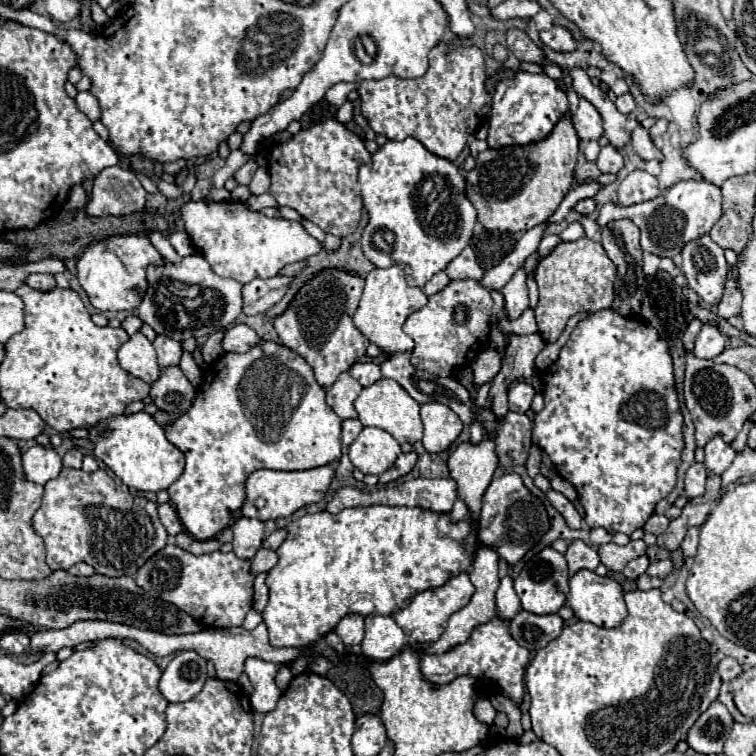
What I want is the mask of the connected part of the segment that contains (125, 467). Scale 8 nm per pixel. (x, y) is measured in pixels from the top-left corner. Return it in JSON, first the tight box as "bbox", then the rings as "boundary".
{"bbox":[89,412,185,492],"boundary":[[[145,412],[101,420],[89,430],[89,440],[95,444],[95,458],[103,460],[125,486],[137,492],[167,490],[185,468],[183,452],[167,440],[165,430]]]}

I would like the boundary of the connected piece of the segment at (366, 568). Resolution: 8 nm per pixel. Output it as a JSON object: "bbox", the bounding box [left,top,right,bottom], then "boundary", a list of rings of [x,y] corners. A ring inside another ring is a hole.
{"bbox":[263,474,549,650],"boundary":[[[503,474],[493,480],[483,494],[483,506],[477,526],[471,518],[453,522],[449,514],[439,514],[423,508],[407,506],[357,506],[343,508],[337,514],[315,512],[305,514],[285,526],[287,536],[277,548],[279,562],[267,572],[269,602],[263,610],[263,622],[269,628],[269,642],[273,648],[301,648],[309,650],[319,638],[333,632],[339,620],[349,612],[357,600],[371,600],[375,614],[391,616],[409,606],[409,602],[423,590],[439,588],[449,578],[465,572],[473,564],[479,546],[493,548],[509,566],[517,564],[549,530],[549,514],[545,504],[533,496],[519,474]]]}

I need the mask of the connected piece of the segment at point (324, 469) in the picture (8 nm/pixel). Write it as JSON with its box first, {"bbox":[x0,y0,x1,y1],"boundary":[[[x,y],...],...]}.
{"bbox":[241,466,333,522],"boundary":[[[319,466],[311,470],[299,470],[299,472],[279,472],[279,470],[255,470],[247,478],[247,500],[241,508],[245,518],[257,518],[261,522],[275,520],[279,516],[291,516],[295,510],[321,502],[329,490],[329,484],[333,480],[333,466]]]}

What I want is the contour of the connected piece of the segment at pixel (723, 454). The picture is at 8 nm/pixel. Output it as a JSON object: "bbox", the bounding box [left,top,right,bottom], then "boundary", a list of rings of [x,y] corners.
{"bbox":[705,436,735,476],"boundary":[[[715,436],[713,440],[707,442],[705,446],[705,468],[709,476],[719,476],[723,474],[729,464],[735,458],[735,450],[723,442],[721,436]]]}

